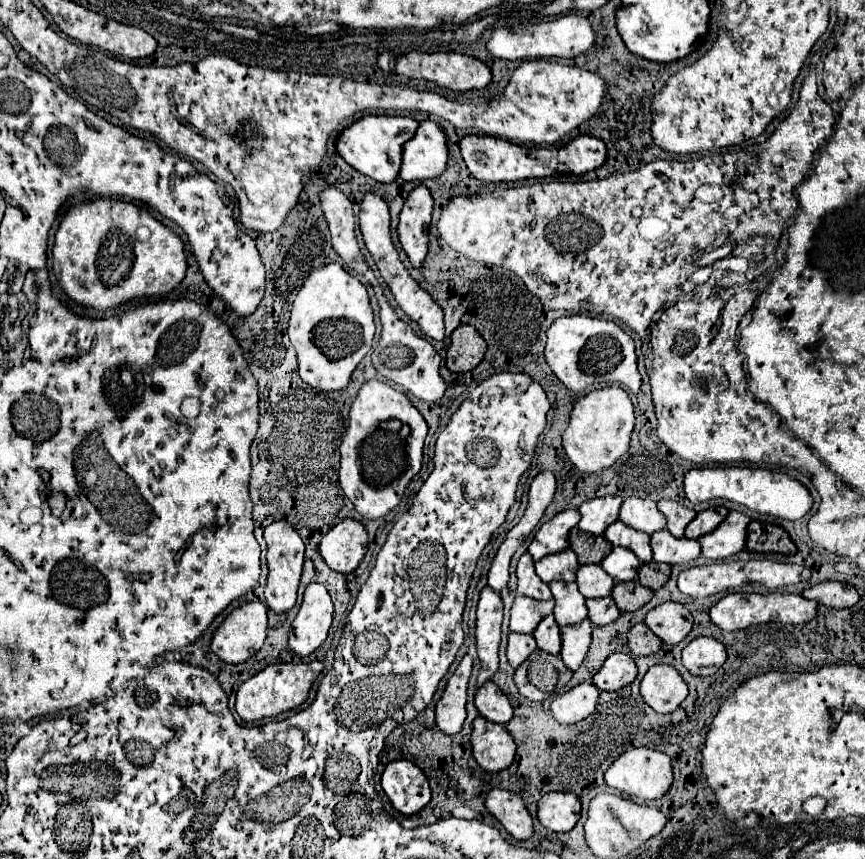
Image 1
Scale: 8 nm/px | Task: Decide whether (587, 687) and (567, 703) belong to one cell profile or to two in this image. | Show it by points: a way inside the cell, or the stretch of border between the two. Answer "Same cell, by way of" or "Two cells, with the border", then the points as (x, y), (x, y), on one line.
Same cell, by way of (577, 694)

